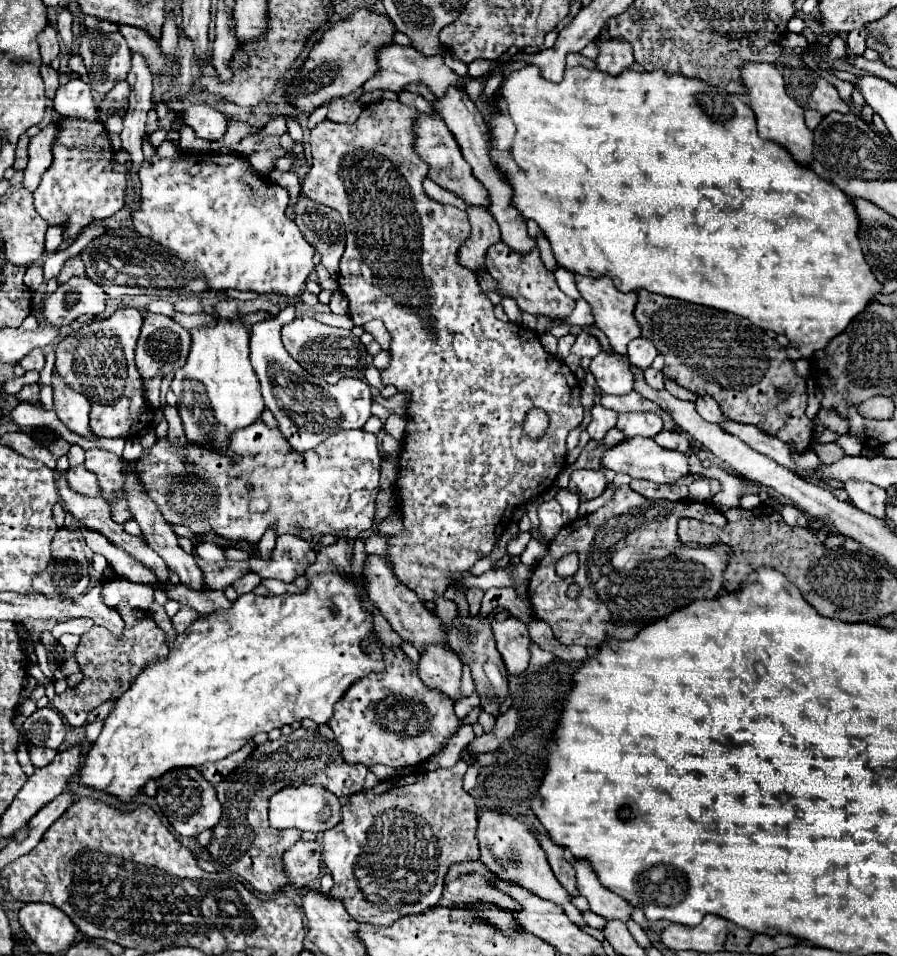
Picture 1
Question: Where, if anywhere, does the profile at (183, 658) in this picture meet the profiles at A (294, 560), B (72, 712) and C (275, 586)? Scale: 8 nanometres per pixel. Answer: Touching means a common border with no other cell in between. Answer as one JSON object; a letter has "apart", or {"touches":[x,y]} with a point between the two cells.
{"A":{"touches":[310,564]},"B":{"touches":[141,671]},"C":{"touches":[285,593]}}

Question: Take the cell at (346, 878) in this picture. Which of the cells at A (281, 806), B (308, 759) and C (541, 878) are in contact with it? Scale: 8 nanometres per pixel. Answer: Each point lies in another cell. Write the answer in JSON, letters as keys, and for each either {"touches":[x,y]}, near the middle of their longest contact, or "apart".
{"A":{"touches":[339,819]},"B":{"touches":[352,794]},"C":{"touches":[475,833]}}

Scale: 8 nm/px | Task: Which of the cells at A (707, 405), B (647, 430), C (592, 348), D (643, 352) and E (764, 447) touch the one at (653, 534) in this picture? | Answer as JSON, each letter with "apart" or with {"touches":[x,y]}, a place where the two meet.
{"A":"apart","B":"apart","C":"apart","D":"apart","E":"apart"}

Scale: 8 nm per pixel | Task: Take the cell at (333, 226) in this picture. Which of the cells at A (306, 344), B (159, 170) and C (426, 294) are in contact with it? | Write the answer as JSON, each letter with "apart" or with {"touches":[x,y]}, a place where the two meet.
{"A":"apart","B":{"touches":[302,235]},"C":{"touches":[342,221]}}

